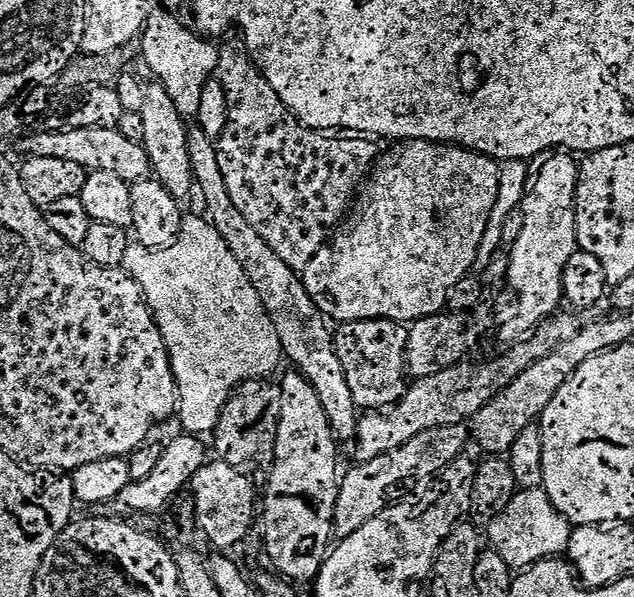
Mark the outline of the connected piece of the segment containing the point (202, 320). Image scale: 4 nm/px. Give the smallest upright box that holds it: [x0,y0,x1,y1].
[123,216,283,434]

